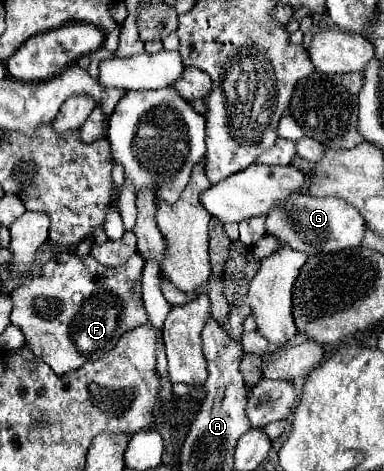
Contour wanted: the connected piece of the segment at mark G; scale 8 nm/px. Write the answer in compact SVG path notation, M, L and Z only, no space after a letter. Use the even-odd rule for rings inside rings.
M307 191L291 193L281 205L273 207L267 213L267 233L277 237L281 243L289 245L291 249L303 251L307 255L317 253L333 253L341 249L359 247L363 233L365 233L365 221L353 205L339 197L311 197Z

